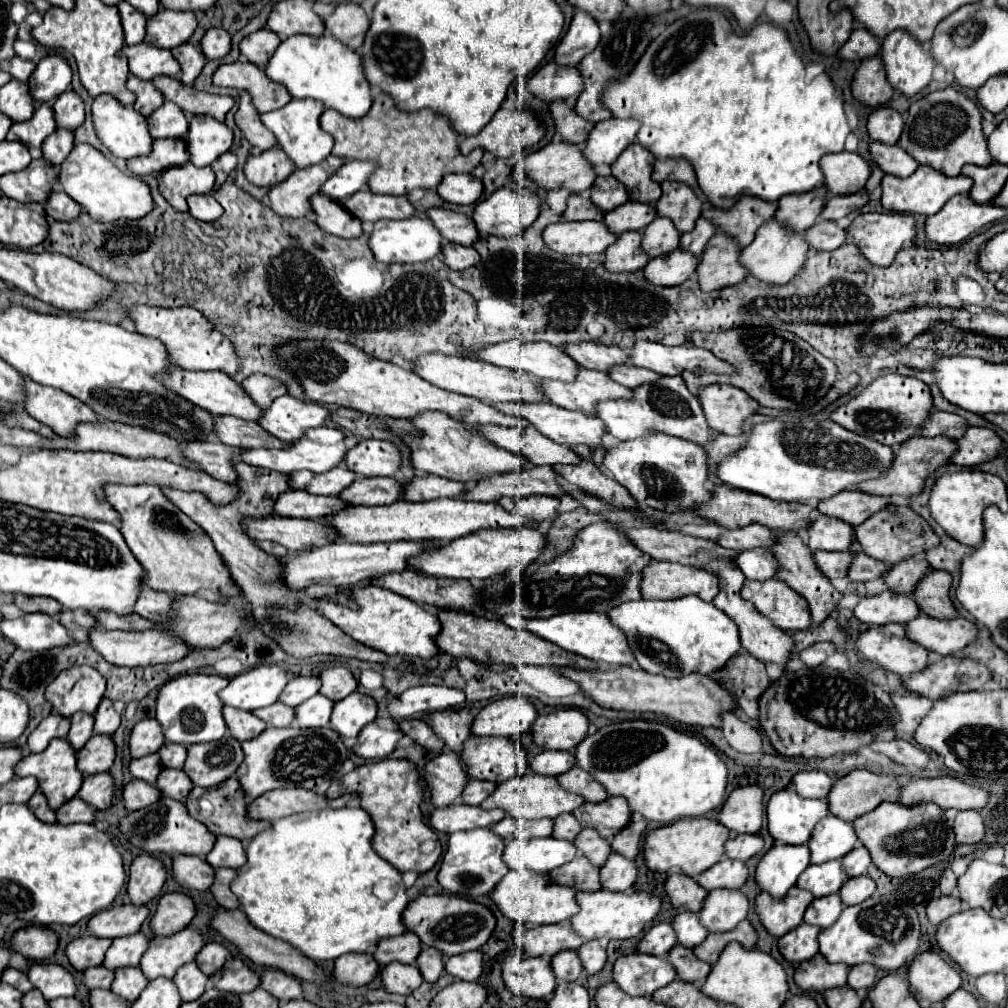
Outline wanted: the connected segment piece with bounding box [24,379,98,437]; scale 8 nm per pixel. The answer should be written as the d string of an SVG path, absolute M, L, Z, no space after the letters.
M30 379L24 383L26 411L40 423L52 427L60 437L74 437L78 423L96 423L98 415L76 397Z

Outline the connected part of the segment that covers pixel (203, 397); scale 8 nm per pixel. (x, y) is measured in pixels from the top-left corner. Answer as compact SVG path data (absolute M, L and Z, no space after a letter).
M176 367L176 371L164 373L162 383L166 387L170 387L170 391L182 395L184 399L188 399L190 403L210 411L212 415L232 415L232 417L240 417L246 421L258 421L262 415L262 407L258 407L242 389L240 383L236 383L230 375L226 375L224 371L186 371Z

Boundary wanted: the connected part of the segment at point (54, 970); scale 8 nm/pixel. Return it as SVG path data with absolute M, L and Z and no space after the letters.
M34 963L26 975L30 983L44 995L46 1001L56 997L72 997L76 993L74 977L60 965Z

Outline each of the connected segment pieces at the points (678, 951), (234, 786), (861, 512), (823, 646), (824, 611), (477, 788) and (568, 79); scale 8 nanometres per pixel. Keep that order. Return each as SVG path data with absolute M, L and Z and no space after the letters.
M676 945L674 949L670 949L666 959L670 959L670 963L674 963L674 969L678 971L678 977L686 983L700 985L706 979L706 975L710 973L710 965L700 961L692 953L692 949L686 949L682 945Z
M230 777L224 783L210 787L210 789L194 787L186 799L186 809L194 819L204 823L208 827L208 831L214 833L216 837L228 835L228 837L236 837L240 841L250 841L254 835L258 835L260 831L264 831L270 825L268 821L252 821L246 817L246 797L244 797L244 791L236 777Z
M854 489L854 491L842 491L842 493L834 495L832 499L820 501L818 511L826 513L830 517L838 517L838 519L850 523L852 527L858 527L870 515L882 511L882 507L886 507L886 503L892 503L890 497L866 495L864 491Z
M816 643L804 651L798 653L798 659L802 663L806 663L808 667L818 667L826 661L828 655L832 655L836 651L836 645L834 643Z
M776 531L776 533L782 537L780 543L772 547L772 553L780 561L778 579L788 583L796 593L800 593L808 601L808 607L810 607L810 613L812 613L812 621L814 621L814 625L820 625L838 607L838 603L842 599L842 593L832 587L830 579L826 579L822 575L822 571L818 571L818 565L812 559L812 551L802 543L798 533L782 533L782 531Z
M470 779L460 795L460 801L466 805L480 805L494 789L496 789L496 783L492 783L492 781Z
M556 63L544 65L538 73L534 73L526 85L528 93L544 101L570 101L582 93L584 79L578 67L560 67Z

